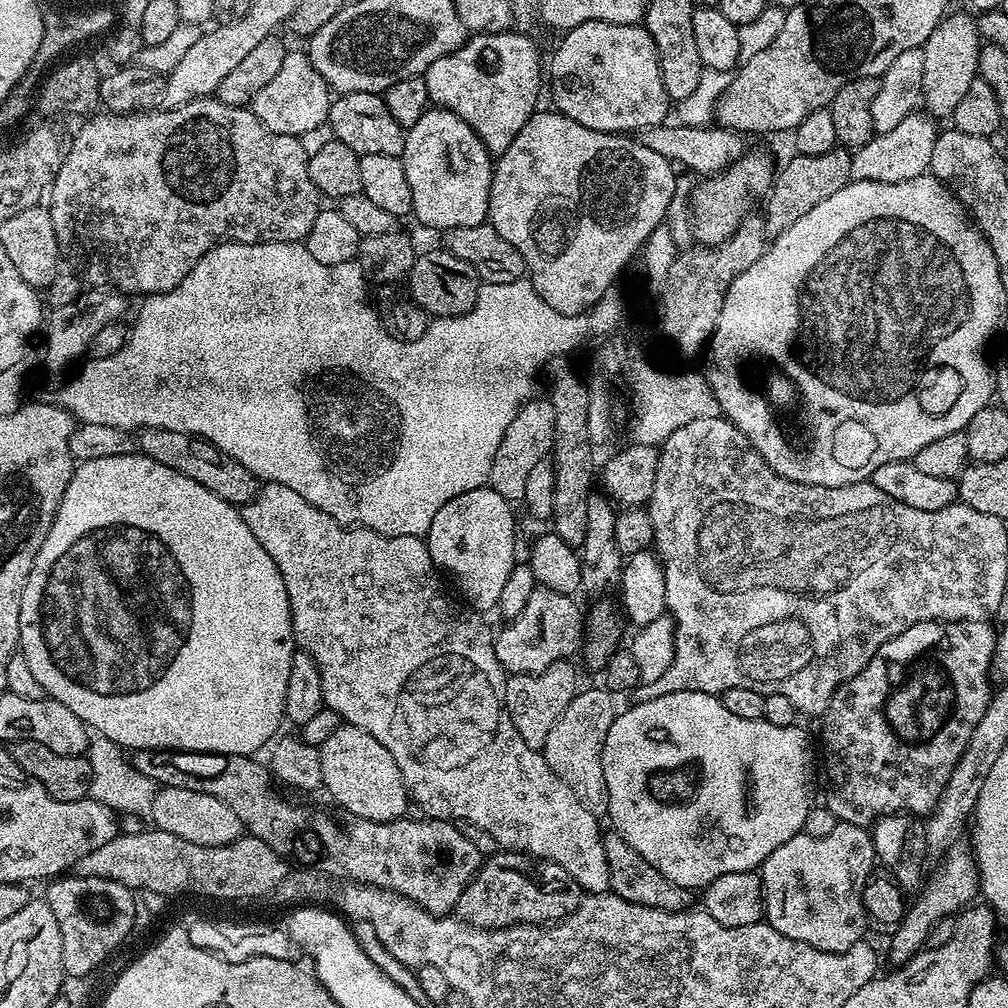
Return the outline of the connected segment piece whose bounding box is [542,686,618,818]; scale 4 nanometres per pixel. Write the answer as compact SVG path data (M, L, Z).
M603 687L588 688L577 691L570 706L566 706L562 716L554 723L554 728L546 734L546 742L542 749L544 760L561 776L574 793L598 818L608 815L608 791L606 778L602 774L602 746L606 742L606 734L616 720L618 708L612 705L614 696Z

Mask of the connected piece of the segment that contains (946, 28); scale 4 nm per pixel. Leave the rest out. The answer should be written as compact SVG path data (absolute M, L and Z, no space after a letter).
M953 11L944 17L940 24L930 34L930 38L924 44L924 57L926 58L926 70L924 71L924 95L922 104L933 117L951 117L952 112L958 106L958 101L970 86L978 78L980 67L978 58L982 47L982 37L975 19L967 16L969 13Z

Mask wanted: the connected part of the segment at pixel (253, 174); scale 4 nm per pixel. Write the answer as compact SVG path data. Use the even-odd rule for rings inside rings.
M215 98L191 100L163 110L165 112L146 110L141 114L119 114L115 119L94 120L81 132L69 159L63 162L52 180L55 199L47 206L47 210L54 222L54 234L60 243L60 251L67 259L68 256L72 259L73 266L90 283L97 284L100 290L117 288L120 292L137 292L140 298L147 298L159 292L174 290L174 286L178 286L182 278L194 270L196 263L220 244L300 242L307 237L310 226L314 226L314 218L318 218L322 211L322 197L314 182L310 182L309 155L297 137L270 130L252 113L251 107L226 106Z

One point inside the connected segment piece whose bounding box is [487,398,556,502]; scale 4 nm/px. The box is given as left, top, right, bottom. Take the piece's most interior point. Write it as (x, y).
(528, 440)

